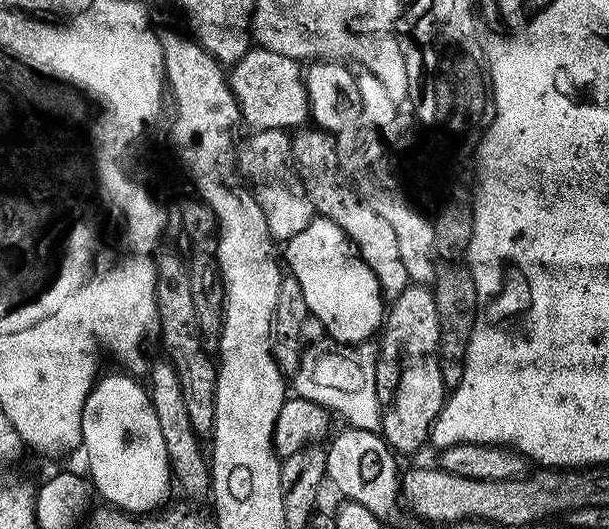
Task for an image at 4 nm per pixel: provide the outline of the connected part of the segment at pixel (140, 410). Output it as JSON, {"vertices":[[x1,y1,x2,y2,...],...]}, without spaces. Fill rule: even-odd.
{"vertices":[[108,375,103,379,104,376,88,394,80,422,82,451,88,454,95,494,121,511,159,512,174,488,174,476,149,388,128,375]]}

